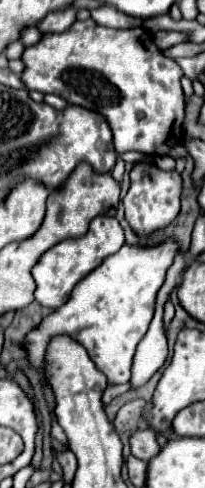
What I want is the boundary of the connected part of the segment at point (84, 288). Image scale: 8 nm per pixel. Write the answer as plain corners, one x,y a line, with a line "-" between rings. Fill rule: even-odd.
165,242
153,248
139,246
123,246
117,254
107,258
99,268
95,268
87,278
83,278
71,292
69,300
45,316
39,324
35,324
23,338
25,362
31,370
41,376
43,396
47,400
51,412
51,436
59,442
67,442
63,428
55,416
55,394
51,390
47,374
47,346
55,336
71,336
79,342
89,358
95,362
97,370
107,376
109,384
127,384
131,378
131,362
137,344
149,330
153,310
155,310
155,294
165,282
165,272
173,264
177,254
177,246
173,242

